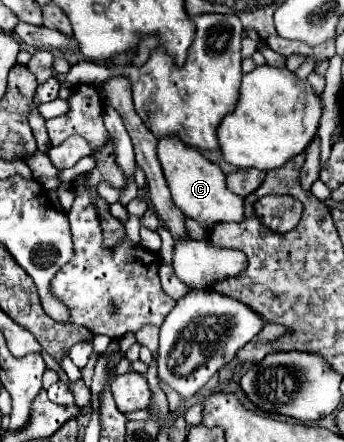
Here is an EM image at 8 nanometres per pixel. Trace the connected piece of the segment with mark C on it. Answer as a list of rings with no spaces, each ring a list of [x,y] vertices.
[[[176,135],[160,137],[156,151],[158,151],[160,165],[164,169],[166,183],[172,191],[172,199],[186,217],[198,221],[206,231],[218,221],[240,221],[240,219],[244,219],[242,199],[226,187],[224,173],[220,171],[218,165],[210,163],[196,149],[182,143],[182,139],[178,139]]]

